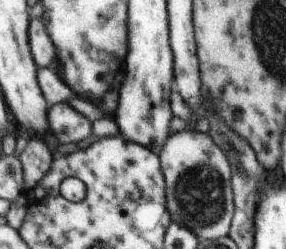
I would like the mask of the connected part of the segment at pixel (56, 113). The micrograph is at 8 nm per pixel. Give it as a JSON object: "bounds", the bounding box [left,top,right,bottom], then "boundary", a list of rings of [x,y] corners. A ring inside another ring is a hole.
{"bounds":[48,102,93,145],"boundary":[[[68,102],[55,104],[48,109],[49,130],[61,145],[79,143],[93,134],[91,121]]]}

